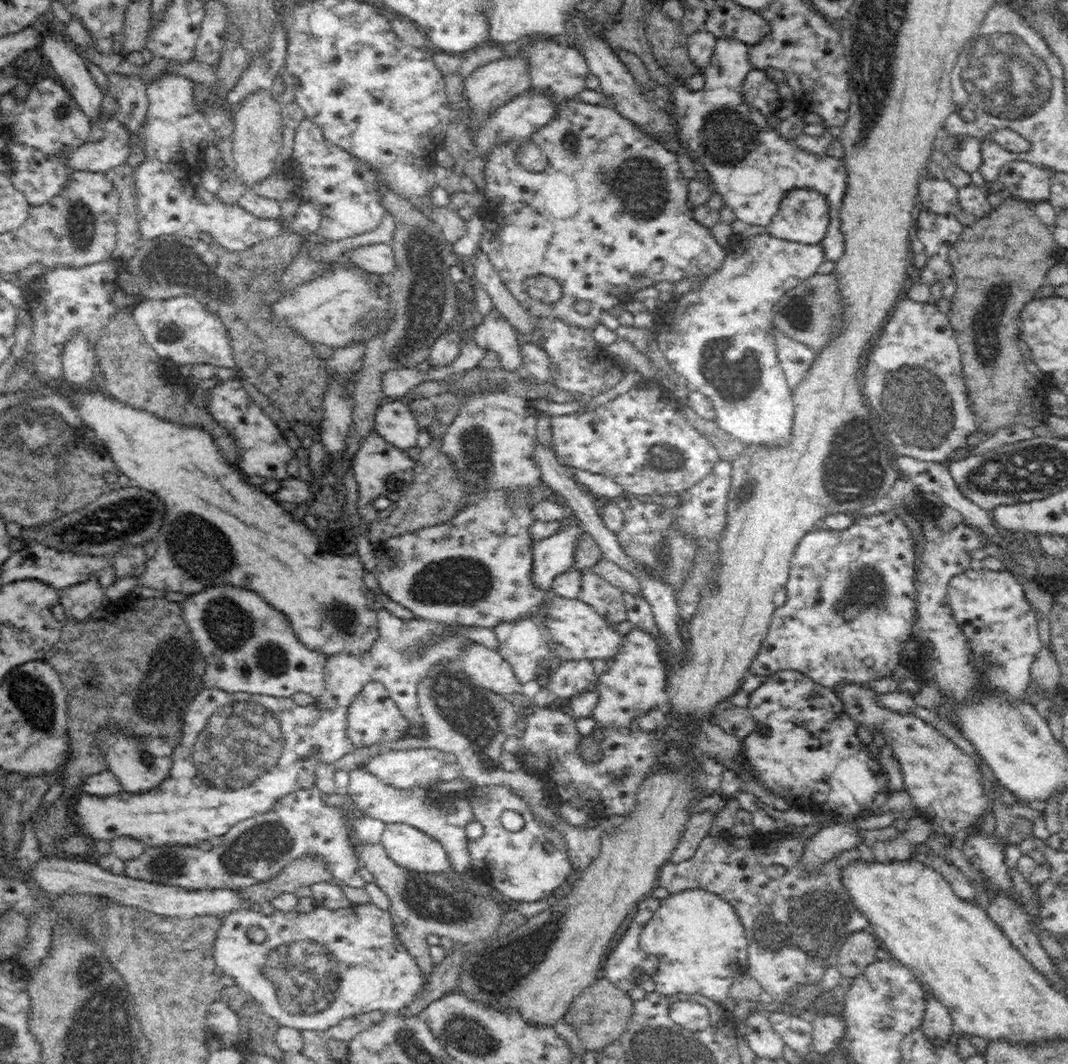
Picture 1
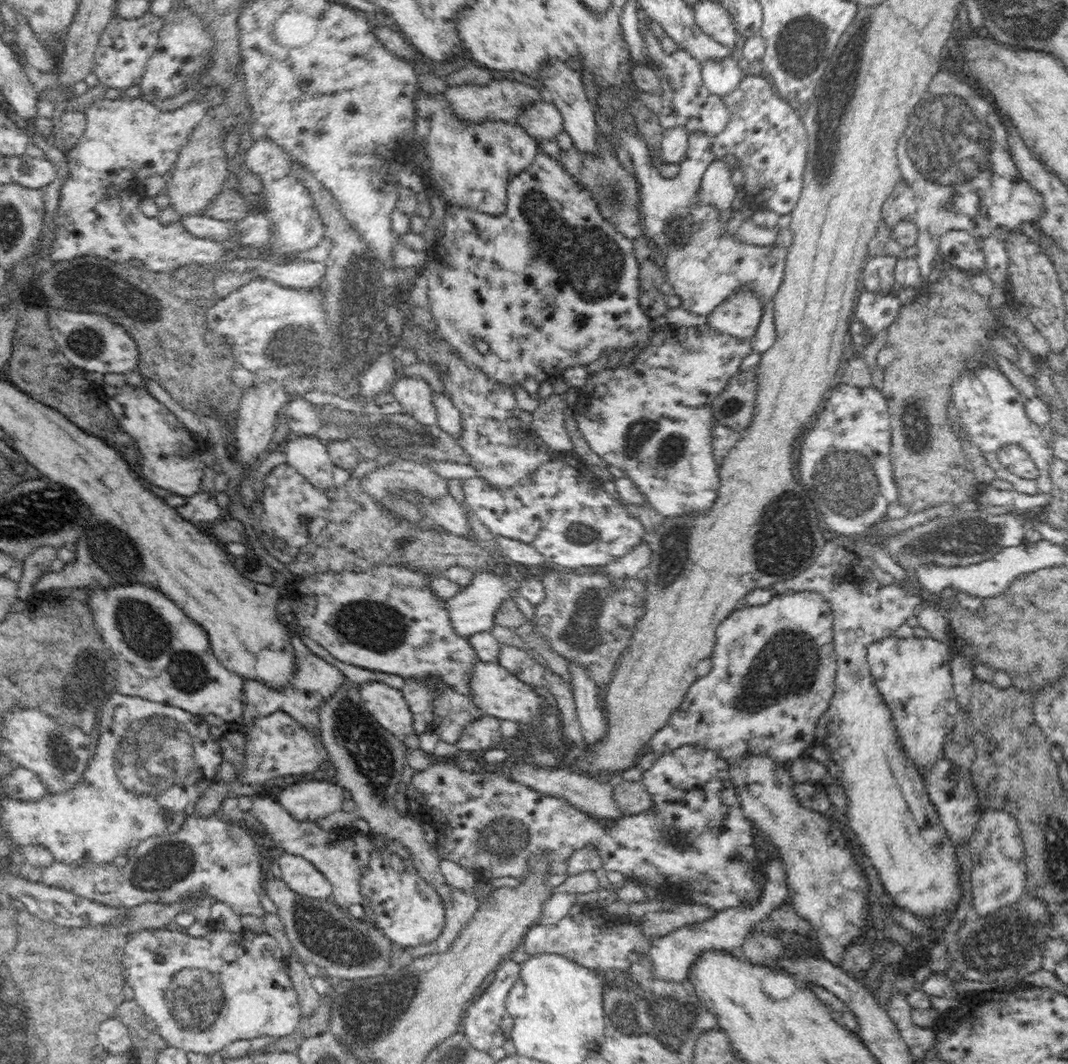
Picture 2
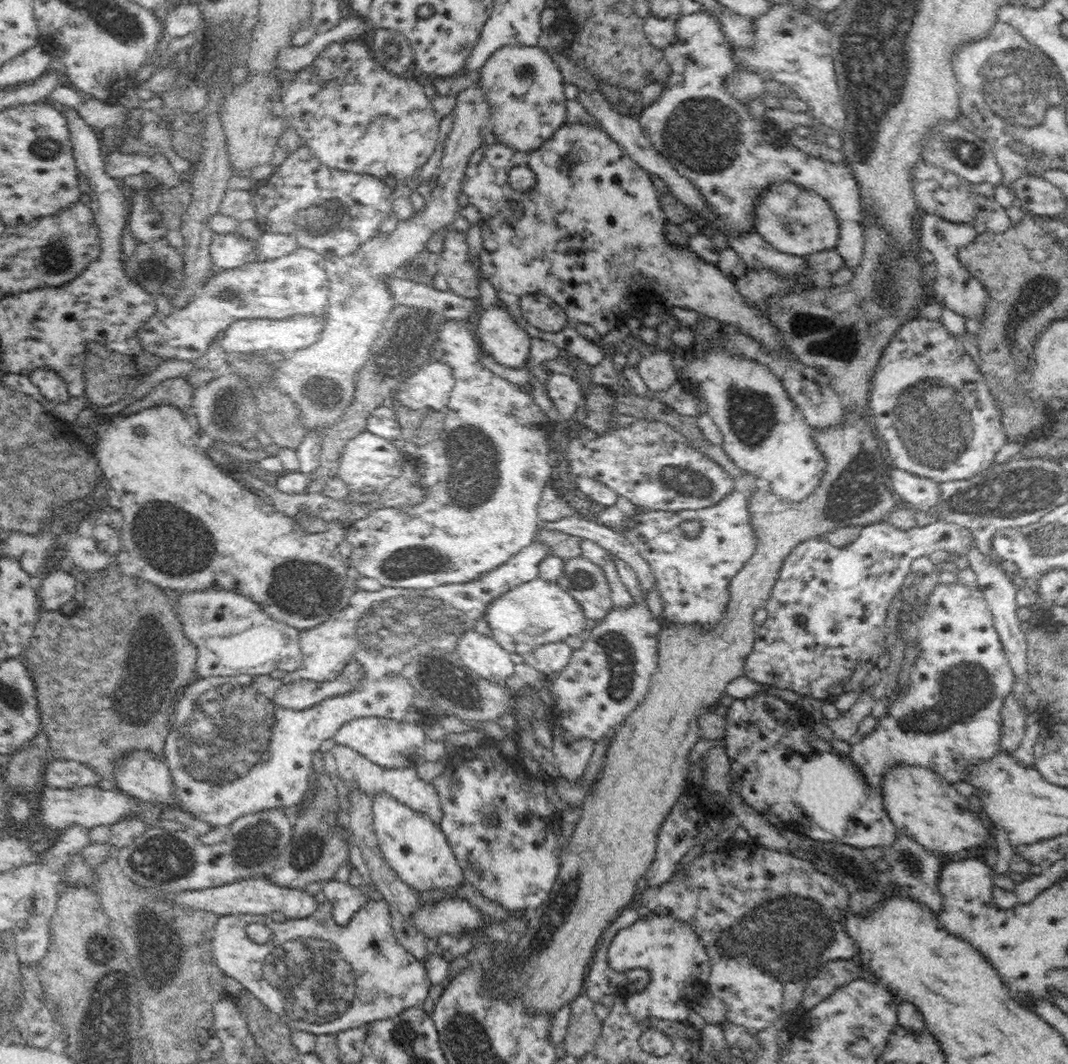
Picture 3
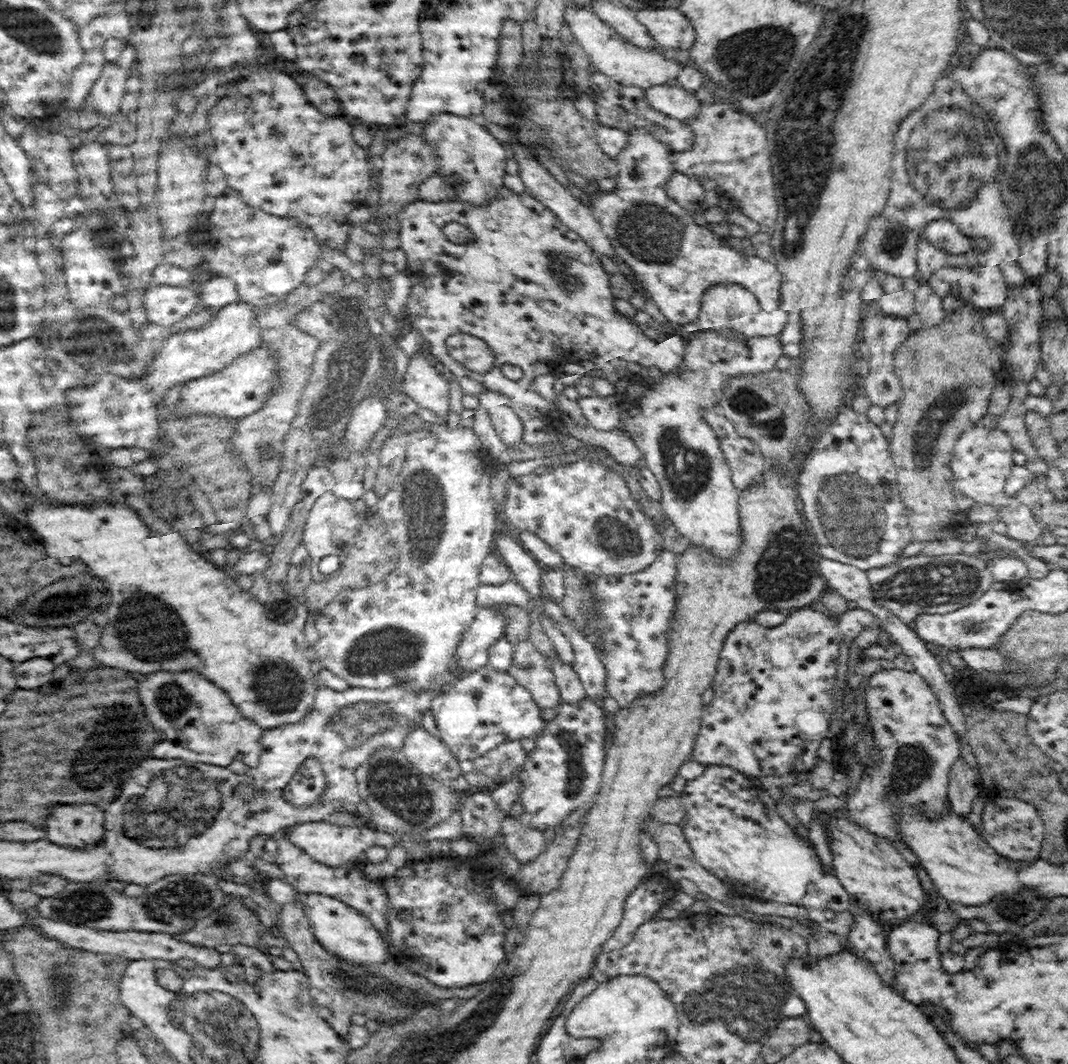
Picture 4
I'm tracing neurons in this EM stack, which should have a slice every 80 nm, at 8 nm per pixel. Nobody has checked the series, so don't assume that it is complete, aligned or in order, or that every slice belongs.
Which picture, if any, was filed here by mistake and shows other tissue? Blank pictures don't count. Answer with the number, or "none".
none

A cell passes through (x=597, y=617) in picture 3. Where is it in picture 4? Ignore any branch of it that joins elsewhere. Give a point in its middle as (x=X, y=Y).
(x=529, y=666)

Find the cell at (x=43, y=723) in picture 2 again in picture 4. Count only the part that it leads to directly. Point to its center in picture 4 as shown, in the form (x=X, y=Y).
(x=75, y=827)

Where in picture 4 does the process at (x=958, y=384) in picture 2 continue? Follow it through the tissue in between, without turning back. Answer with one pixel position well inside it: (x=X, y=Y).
(x=982, y=461)

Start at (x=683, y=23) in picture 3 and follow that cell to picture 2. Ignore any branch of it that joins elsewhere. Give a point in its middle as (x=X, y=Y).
(x=709, y=270)

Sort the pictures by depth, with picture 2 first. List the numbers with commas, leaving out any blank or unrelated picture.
2, 1, 4, 3

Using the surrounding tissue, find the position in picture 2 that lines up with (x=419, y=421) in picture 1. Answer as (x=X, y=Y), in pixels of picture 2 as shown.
(x=334, y=462)

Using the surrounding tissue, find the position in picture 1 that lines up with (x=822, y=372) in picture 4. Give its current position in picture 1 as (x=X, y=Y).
(x=873, y=269)

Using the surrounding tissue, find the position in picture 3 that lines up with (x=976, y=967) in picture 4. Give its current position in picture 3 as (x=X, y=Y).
(x=1029, y=903)

